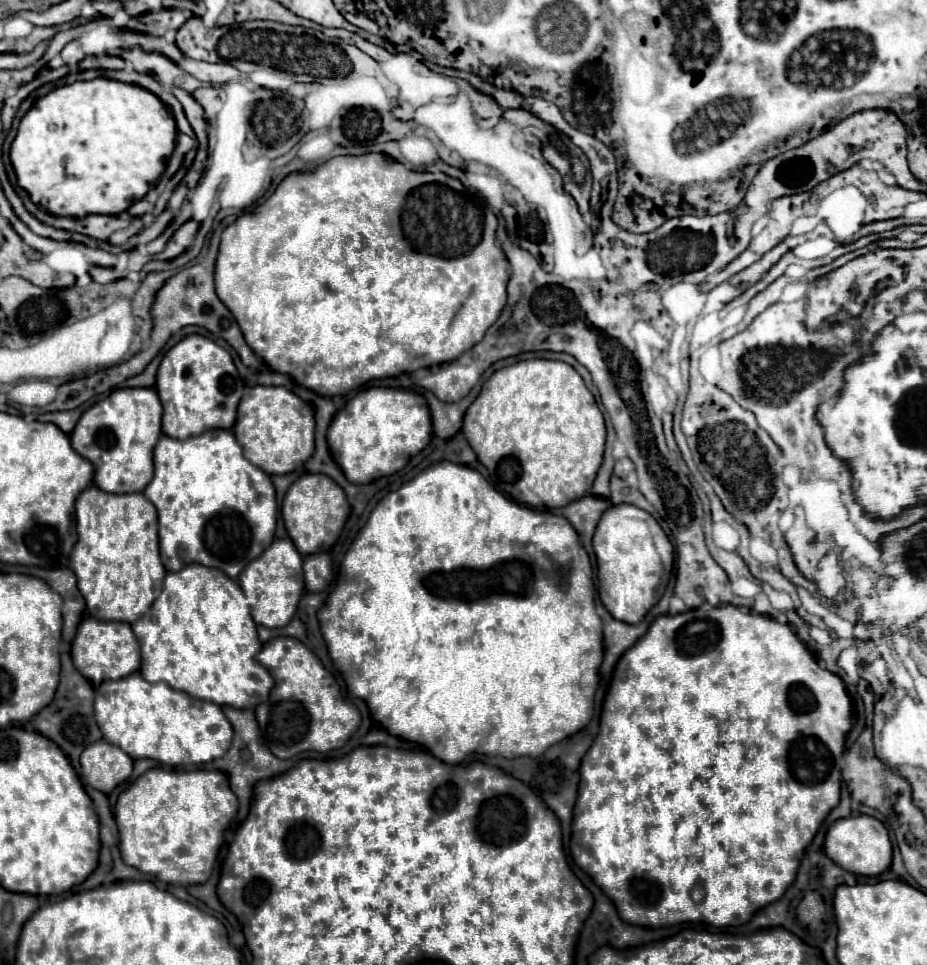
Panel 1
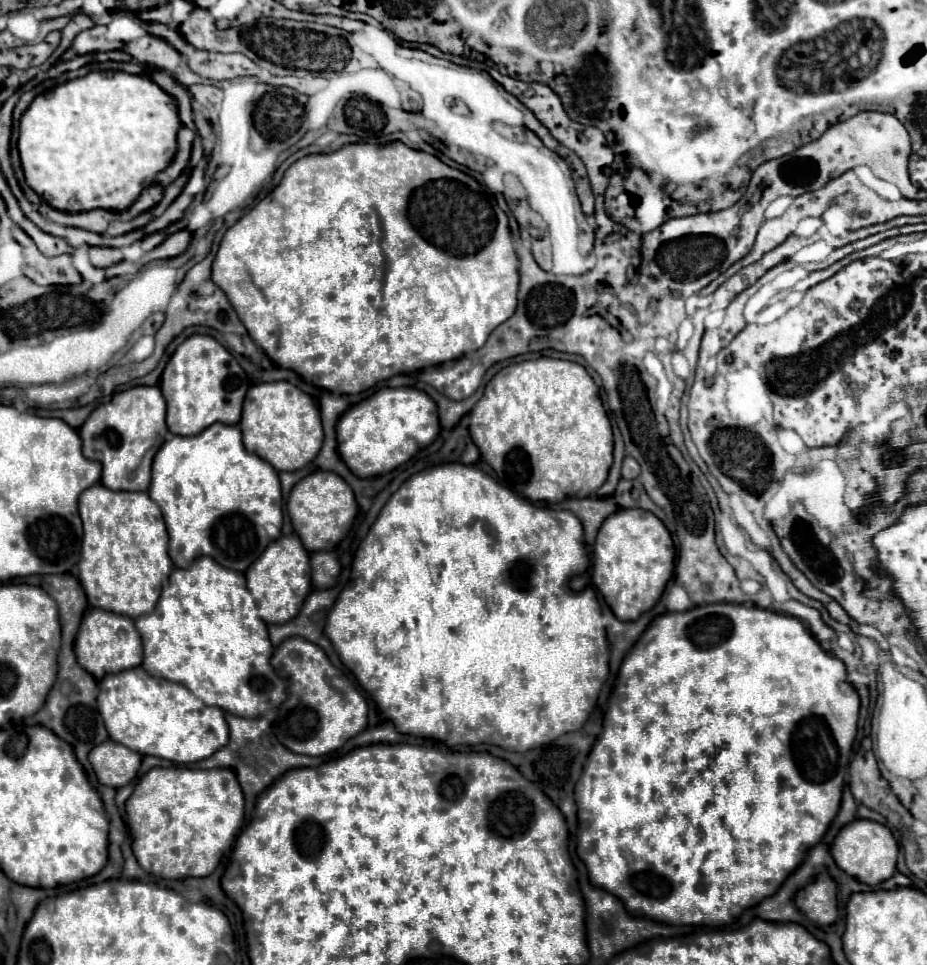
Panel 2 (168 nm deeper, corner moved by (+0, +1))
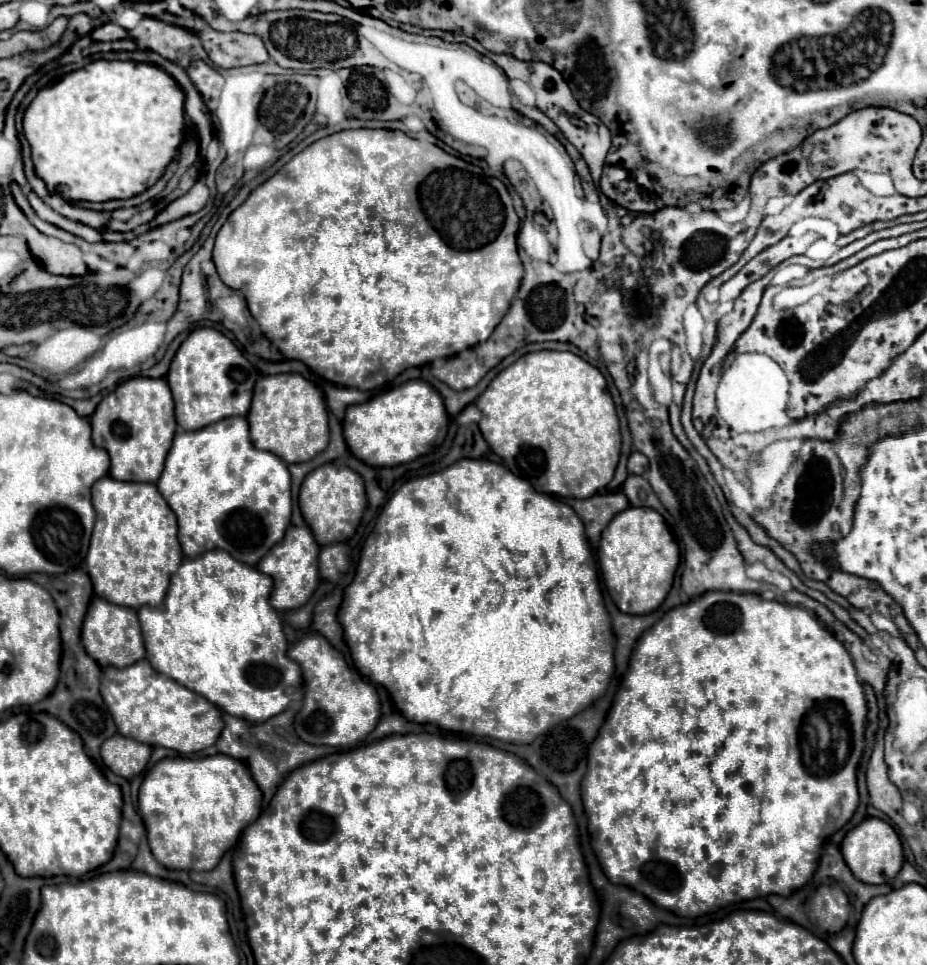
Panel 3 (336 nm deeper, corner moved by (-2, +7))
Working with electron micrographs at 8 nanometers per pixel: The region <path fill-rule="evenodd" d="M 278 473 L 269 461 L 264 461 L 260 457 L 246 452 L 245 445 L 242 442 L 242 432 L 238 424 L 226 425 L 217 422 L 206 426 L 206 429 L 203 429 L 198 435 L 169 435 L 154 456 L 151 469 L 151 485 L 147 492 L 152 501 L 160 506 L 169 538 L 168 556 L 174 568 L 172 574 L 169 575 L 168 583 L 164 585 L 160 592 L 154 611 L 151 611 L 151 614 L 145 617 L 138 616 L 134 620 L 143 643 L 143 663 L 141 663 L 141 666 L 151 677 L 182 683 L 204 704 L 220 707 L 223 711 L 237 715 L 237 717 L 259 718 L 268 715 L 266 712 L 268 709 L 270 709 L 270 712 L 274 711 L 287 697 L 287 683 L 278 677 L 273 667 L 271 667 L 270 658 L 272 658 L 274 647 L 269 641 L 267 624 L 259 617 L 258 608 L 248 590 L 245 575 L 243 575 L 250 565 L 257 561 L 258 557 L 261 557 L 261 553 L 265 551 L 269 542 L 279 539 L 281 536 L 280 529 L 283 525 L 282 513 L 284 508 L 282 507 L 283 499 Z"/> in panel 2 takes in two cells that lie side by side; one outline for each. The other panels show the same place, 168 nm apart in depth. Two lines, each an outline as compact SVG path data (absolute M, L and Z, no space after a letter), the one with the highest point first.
M214 423L213 425L206 426L198 435L180 436L169 435L165 439L165 442L161 445L160 449L154 456L153 465L151 469L151 485L148 488L149 497L152 501L156 502L160 506L162 516L164 518L164 524L168 532L168 556L172 561L175 568L187 568L188 563L194 562L199 557L212 557L216 563L223 565L224 567L234 570L234 572L245 573L250 565L257 561L258 557L261 557L261 553L265 551L271 540L279 539L281 536L280 529L283 525L283 499L280 489L279 472L270 465L269 461L264 461L254 454L246 452L245 445L242 442L242 432L239 425L226 425L222 423Z
M199 557L194 562L188 563L187 568L173 568L172 574L169 575L168 583L164 585L160 592L158 602L154 606L154 611L151 614L138 616L134 620L134 624L143 643L143 663L141 666L146 673L151 677L159 677L175 683L182 683L194 696L201 699L204 704L214 707L220 707L223 711L237 715L237 717L259 718L263 715L268 715L266 711L270 712L279 707L287 697L287 683L282 678L278 677L271 667L270 658L272 658L274 647L269 641L269 634L267 624L259 617L258 608L252 598L252 594L248 590L247 581L243 573L234 572L223 565L216 563L212 557Z

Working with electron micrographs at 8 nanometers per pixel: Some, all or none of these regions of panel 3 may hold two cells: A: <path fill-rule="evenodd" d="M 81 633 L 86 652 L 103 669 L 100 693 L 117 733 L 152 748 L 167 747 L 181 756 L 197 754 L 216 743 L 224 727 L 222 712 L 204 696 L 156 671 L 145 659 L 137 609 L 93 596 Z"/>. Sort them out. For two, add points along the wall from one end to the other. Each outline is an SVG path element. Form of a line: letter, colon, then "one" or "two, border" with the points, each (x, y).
A: two, border (144, 658), (127, 666), (108, 665), (103, 669)

